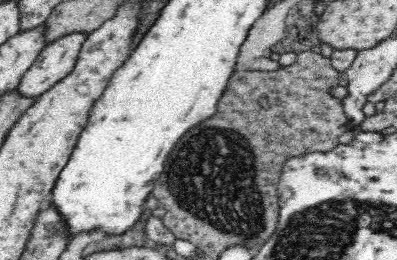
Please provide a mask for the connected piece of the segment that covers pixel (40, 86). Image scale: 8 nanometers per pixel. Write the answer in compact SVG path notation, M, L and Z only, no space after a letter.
M76 30L45 44L40 55L23 74L17 87L20 94L26 96L42 95L58 81L68 77L78 63L80 51L82 51L88 35L90 32Z

